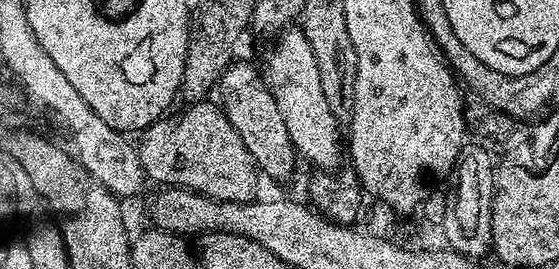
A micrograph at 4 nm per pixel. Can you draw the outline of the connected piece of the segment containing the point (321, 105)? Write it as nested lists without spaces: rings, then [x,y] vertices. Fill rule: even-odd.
[[[288,27],[274,38],[275,46],[267,57],[265,80],[267,89],[277,99],[281,119],[285,119],[285,131],[295,144],[295,152],[300,158],[312,161],[319,171],[331,171],[339,160],[344,160],[345,145],[339,142],[341,122],[329,107],[325,91],[321,87],[321,71],[317,71],[317,55],[305,39],[302,28]]]

